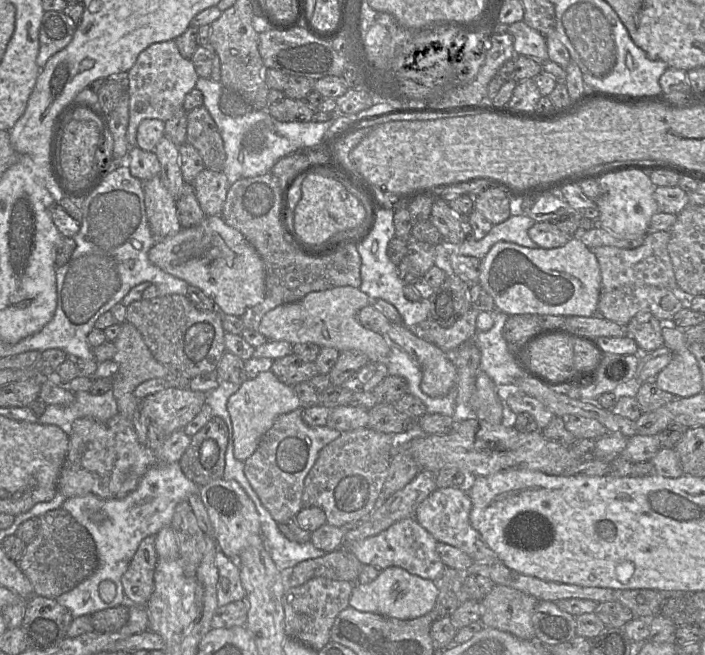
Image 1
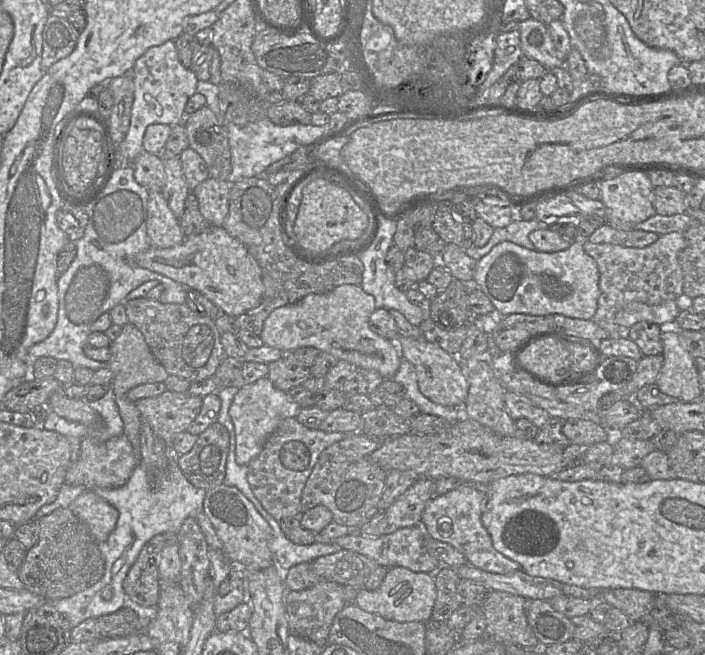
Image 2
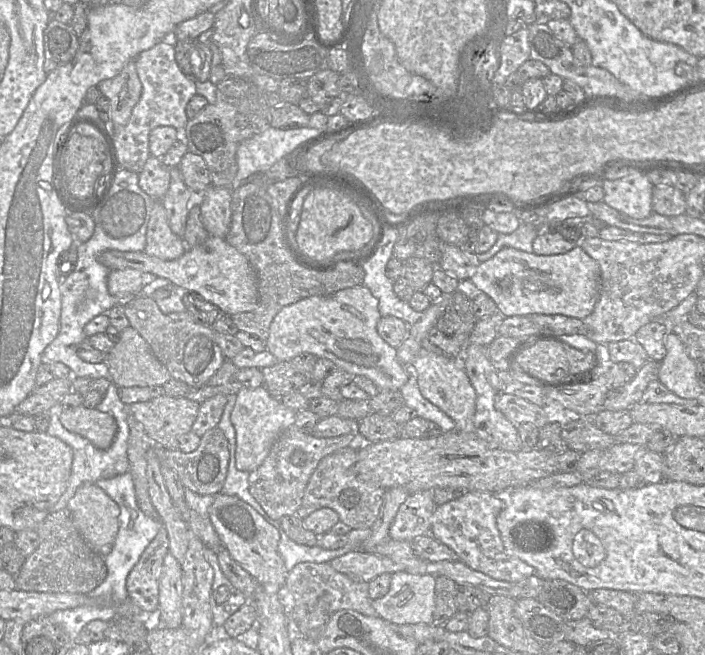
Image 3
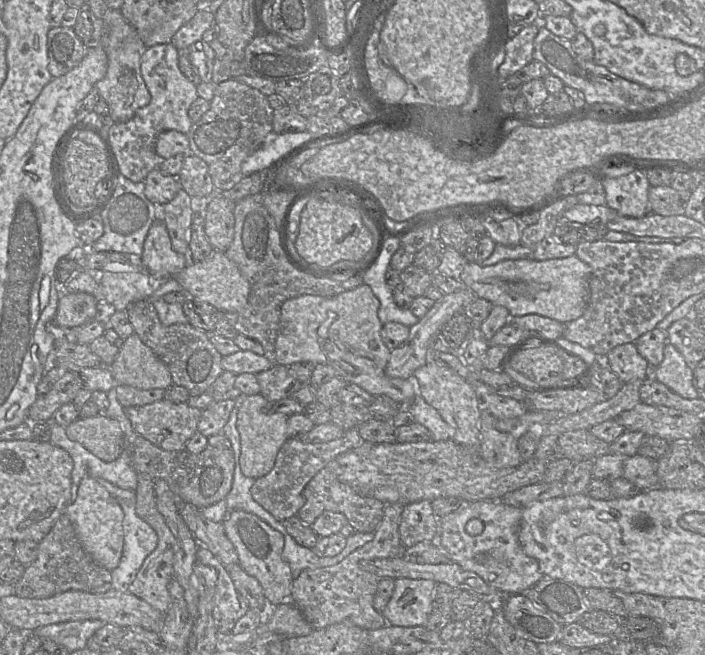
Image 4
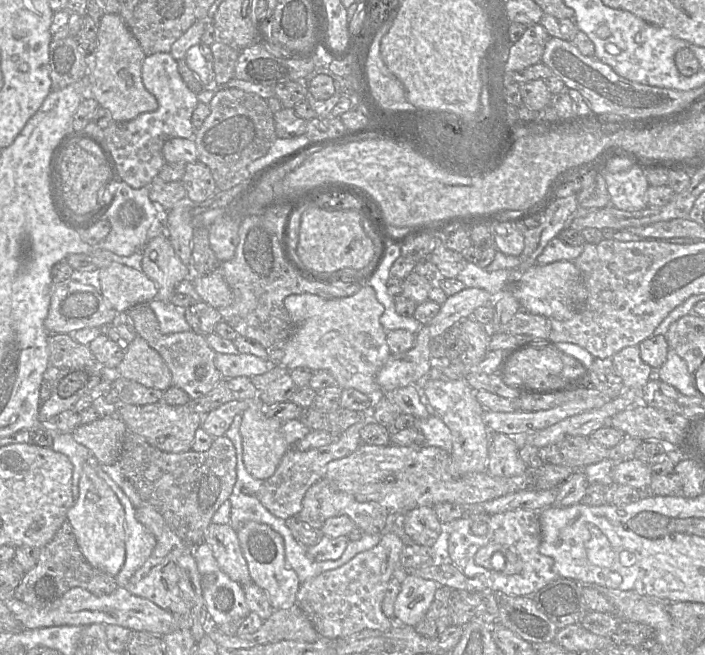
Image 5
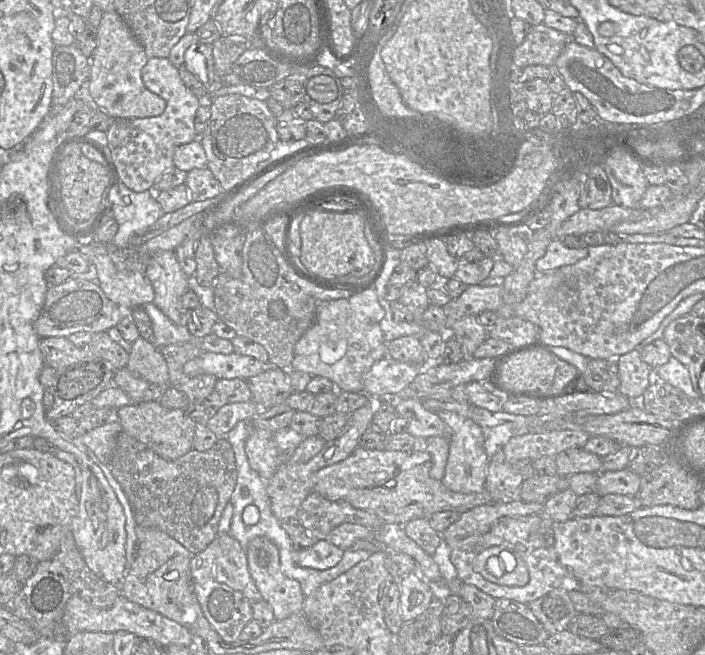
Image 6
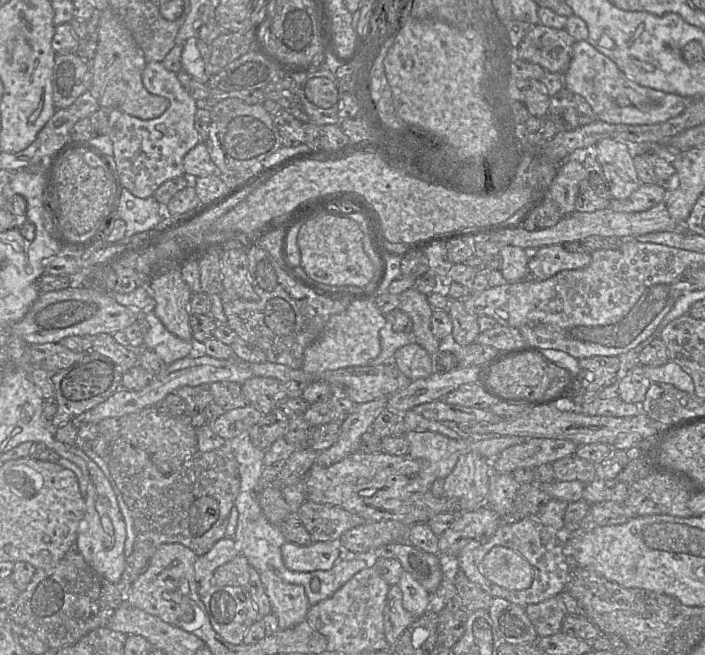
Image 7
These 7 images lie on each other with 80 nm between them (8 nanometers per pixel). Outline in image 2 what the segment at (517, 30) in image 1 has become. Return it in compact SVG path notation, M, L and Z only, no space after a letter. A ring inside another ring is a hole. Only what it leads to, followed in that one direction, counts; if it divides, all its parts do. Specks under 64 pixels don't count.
M529 18L518 25L522 55L534 59L551 70L555 67L566 67L567 56L555 48L547 25Z

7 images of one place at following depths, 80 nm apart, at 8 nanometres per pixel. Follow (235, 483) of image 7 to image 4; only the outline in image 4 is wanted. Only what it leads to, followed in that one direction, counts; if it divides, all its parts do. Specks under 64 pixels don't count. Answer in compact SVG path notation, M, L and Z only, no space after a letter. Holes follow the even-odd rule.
M134 434L131 464L136 474L147 474L152 480L163 479L174 496L198 509L225 499L231 490L235 469L231 442L223 434L208 437L206 448L198 454L187 450L165 451Z

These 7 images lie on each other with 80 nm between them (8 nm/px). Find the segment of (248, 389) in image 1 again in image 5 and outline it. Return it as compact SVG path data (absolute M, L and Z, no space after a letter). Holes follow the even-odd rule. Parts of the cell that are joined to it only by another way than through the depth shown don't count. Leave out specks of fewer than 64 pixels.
M253 400L241 414L240 435L242 439L243 461L247 472L255 479L266 480L276 471L282 457L290 448L282 433L283 422L264 414L264 405Z

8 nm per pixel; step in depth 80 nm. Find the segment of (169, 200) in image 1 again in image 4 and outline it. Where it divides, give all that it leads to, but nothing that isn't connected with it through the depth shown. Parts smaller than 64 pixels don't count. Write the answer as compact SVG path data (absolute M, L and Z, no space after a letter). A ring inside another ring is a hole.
M155 204L157 219L152 223L140 257L140 265L154 278L164 280L178 274L190 260L189 255L176 252L164 223L164 205Z

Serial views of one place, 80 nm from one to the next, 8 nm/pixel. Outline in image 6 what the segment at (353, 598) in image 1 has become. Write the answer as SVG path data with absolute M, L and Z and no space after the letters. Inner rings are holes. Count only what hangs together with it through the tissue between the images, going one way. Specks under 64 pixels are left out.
M413 571L399 580L400 615L404 622L422 614L435 596L435 588L424 580L418 571Z

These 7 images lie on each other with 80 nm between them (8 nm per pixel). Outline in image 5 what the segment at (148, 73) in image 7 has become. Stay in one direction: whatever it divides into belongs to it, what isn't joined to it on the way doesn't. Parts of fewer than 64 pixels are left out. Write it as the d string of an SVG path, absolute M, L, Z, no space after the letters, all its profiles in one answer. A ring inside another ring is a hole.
M159 52L148 55L142 62L142 81L148 92L150 92L158 102L158 108L154 112L143 113L135 119L127 122L112 122L104 130L105 144L114 159L121 180L134 189L150 186L153 179L158 176L161 168L166 163L163 157L163 145L172 138L193 139L195 129L191 122L192 113L198 102L197 94L193 93L185 84L178 72L177 61L167 52Z

